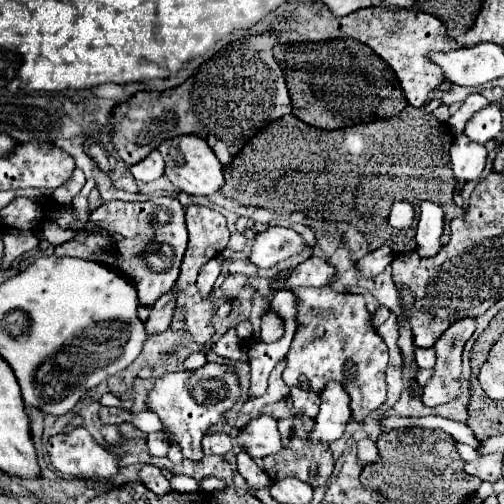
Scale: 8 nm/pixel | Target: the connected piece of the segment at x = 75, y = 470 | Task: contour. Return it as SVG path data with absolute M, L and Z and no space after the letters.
M84 427L74 429L70 435L50 437L46 449L54 469L60 473L82 477L118 473L118 457L100 447Z

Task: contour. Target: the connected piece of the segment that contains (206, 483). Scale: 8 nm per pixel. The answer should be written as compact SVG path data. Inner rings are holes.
M204 477L204 479L200 481L200 489L206 491L206 493L214 493L214 491L224 489L224 487L226 487L226 483L220 481L220 479L216 479L216 477Z

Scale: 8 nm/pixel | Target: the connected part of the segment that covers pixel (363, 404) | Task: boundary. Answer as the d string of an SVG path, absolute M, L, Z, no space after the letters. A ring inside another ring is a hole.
M294 287L292 293L298 301L298 327L286 355L286 369L282 375L284 383L288 387L300 385L300 379L306 377L310 389L320 393L326 383L334 379L346 387L352 399L352 417L358 421L364 419L386 399L384 371L388 363L388 349L370 325L370 313L366 311L364 297L314 287Z

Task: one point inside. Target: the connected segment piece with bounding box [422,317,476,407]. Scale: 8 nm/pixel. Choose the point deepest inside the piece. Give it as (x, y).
(443, 387)

